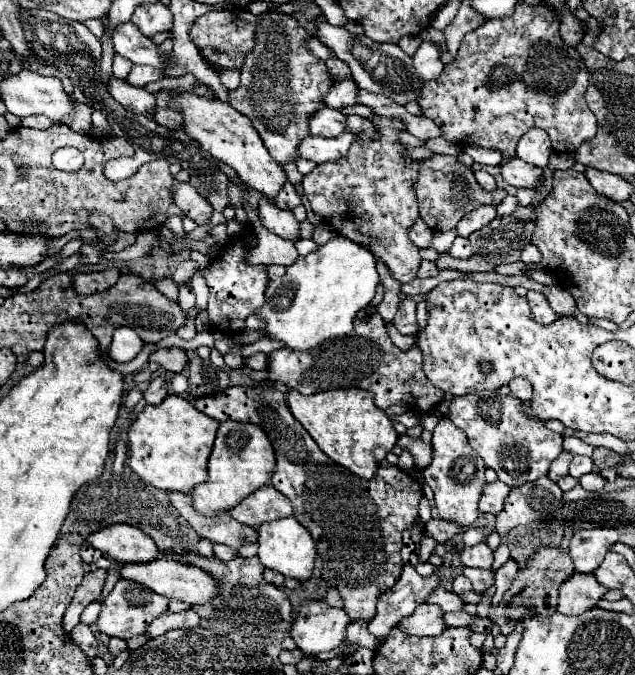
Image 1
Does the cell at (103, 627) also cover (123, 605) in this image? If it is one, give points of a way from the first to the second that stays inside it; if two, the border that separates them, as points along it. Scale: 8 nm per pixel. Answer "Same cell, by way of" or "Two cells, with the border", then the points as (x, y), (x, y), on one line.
Same cell, by way of (113, 618)

